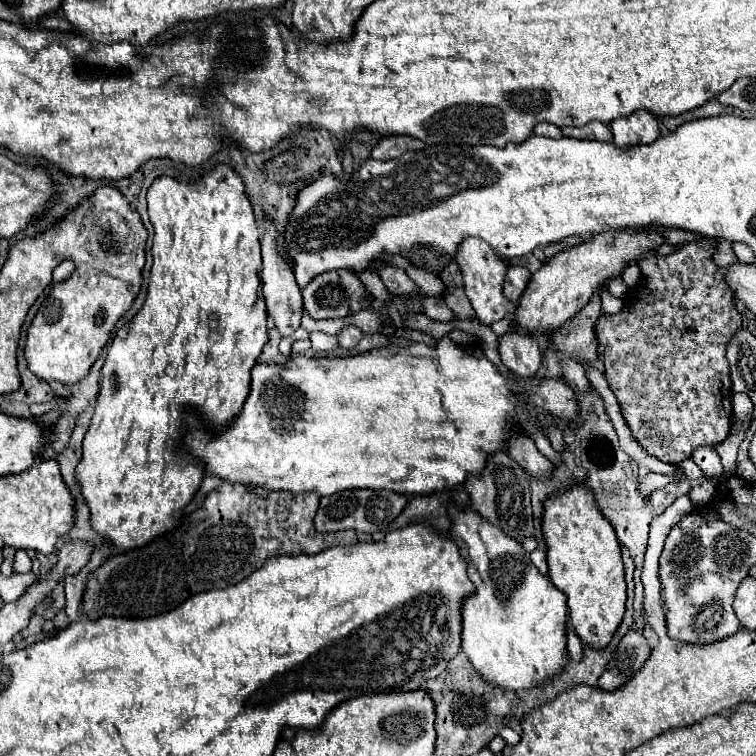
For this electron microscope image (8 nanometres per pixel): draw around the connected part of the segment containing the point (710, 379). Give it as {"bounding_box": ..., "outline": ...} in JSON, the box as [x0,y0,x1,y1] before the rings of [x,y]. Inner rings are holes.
{"bounding_box":[596,239,742,463],"outline":[[[702,239],[702,241],[678,245],[678,251],[670,255],[646,257],[644,261],[638,263],[642,269],[642,283],[638,289],[628,291],[628,297],[624,299],[624,309],[618,315],[602,315],[596,323],[598,341],[604,345],[604,367],[606,367],[604,373],[622,407],[622,415],[630,431],[634,433],[634,437],[656,437],[656,457],[666,463],[682,463],[684,459],[692,455],[694,449],[724,441],[732,425],[732,381],[730,381],[730,367],[726,361],[726,345],[730,343],[730,337],[734,337],[738,327],[742,327],[742,315],[734,309],[734,293],[724,283],[724,277],[720,275],[718,267],[712,261],[714,251],[716,251],[716,245],[712,243],[712,239]]]}

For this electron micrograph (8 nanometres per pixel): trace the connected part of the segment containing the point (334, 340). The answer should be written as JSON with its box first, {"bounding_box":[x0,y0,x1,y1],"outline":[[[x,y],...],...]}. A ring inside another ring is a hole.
{"bounding_box":[310,333,338,351],"outline":[[[312,333],[310,341],[312,341],[312,349],[316,349],[316,351],[330,351],[330,349],[338,347],[338,337],[336,335]]]}

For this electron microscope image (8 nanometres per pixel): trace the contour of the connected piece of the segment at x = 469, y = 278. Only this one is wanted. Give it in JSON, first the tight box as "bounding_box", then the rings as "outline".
{"bounding_box":[456,239,516,325],"outline":[[[466,239],[460,247],[462,249],[458,249],[456,261],[458,261],[458,265],[462,269],[462,275],[464,275],[464,291],[466,291],[466,297],[470,299],[472,309],[474,309],[478,321],[484,323],[484,325],[492,325],[494,321],[500,321],[504,317],[512,317],[514,311],[516,311],[516,307],[502,293],[506,265],[494,255],[494,251],[490,249],[490,245],[486,245],[486,241]]]}

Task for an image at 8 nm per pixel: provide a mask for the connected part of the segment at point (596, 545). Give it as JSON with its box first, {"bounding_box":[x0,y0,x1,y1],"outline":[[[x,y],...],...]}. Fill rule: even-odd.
{"bounding_box":[542,485,626,649],"outline":[[[576,485],[574,489],[566,489],[566,493],[546,499],[542,533],[548,545],[550,579],[568,597],[570,623],[576,635],[584,645],[604,649],[612,641],[626,611],[624,563],[612,525],[598,513],[590,489]]]}

